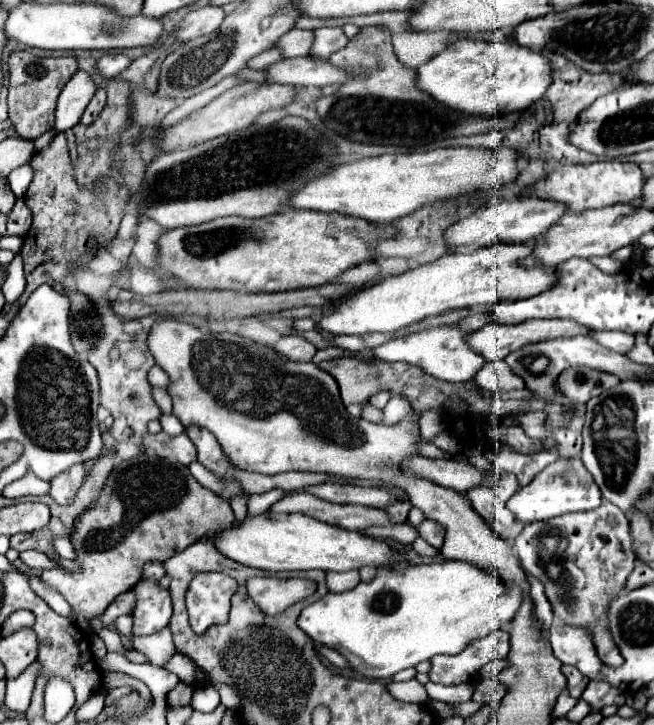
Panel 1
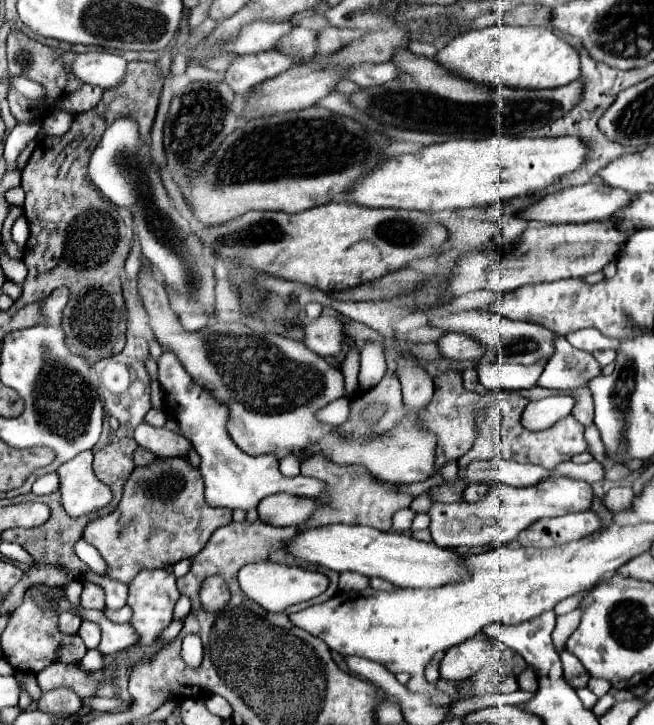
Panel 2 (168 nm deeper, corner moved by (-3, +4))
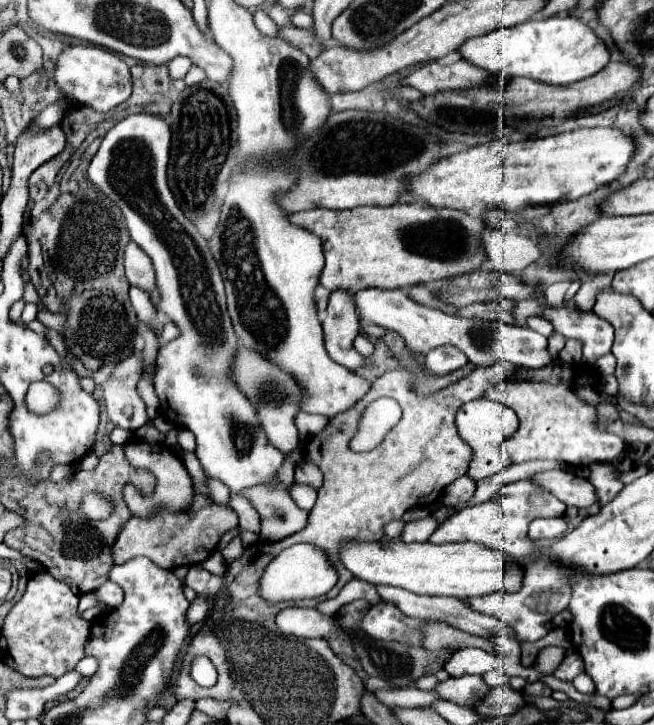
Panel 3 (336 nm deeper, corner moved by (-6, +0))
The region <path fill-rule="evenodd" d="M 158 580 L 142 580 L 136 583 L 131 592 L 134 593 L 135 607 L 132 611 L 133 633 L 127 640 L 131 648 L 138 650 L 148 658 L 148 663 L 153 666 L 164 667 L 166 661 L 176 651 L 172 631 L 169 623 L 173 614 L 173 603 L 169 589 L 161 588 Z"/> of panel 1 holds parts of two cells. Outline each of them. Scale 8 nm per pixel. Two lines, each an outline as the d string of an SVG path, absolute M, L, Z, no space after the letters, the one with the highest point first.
M142 580L131 590L135 597L131 615L133 633L138 636L149 636L171 622L173 603L170 592L158 583L158 580Z
M169 625L149 636L138 636L132 633L127 642L131 648L144 654L148 658L148 663L153 666L164 667L170 656L177 652Z

